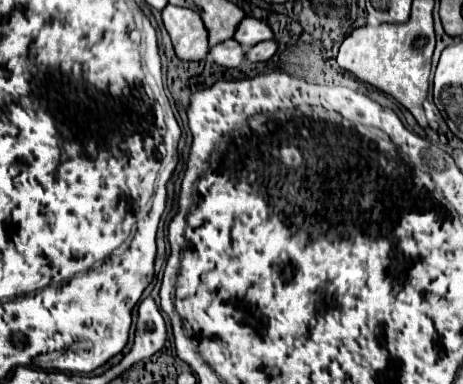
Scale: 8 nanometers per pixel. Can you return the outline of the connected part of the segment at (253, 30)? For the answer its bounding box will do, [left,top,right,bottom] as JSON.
[234,18,274,50]

